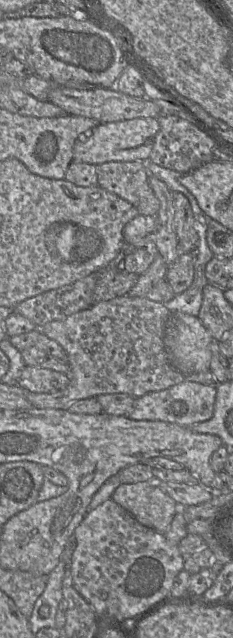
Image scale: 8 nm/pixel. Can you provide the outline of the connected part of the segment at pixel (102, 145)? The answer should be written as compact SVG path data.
M152 117L100 123L75 143L73 161L93 165L112 161L149 161L155 136L159 129L160 125L157 118Z

